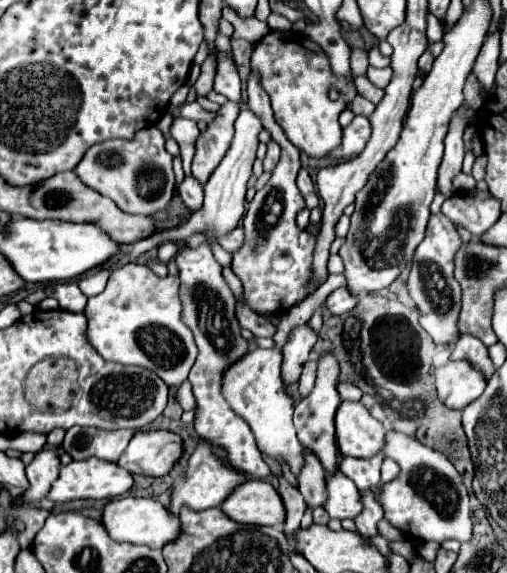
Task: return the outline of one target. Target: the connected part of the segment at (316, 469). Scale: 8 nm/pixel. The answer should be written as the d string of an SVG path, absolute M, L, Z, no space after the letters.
M305 447L303 453L305 453L303 455L305 465L301 467L301 471L297 475L299 491L307 505L321 507L325 503L325 469L323 469L321 461L317 459L317 455L313 455L311 449Z

